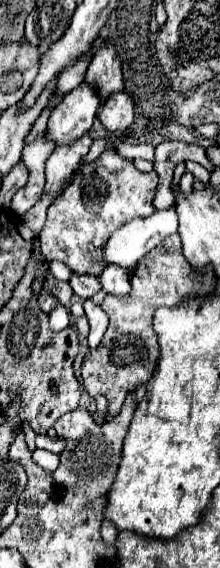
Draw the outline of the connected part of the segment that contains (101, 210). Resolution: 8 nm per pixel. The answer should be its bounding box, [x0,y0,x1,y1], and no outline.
[39,146,159,276]

